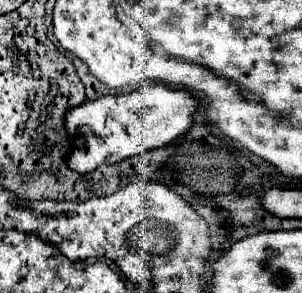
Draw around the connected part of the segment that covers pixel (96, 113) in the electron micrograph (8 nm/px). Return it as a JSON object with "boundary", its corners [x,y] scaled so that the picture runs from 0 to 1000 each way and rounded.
{"boundary":[[[470,290],[417,324],[344,324],[285,345],[219,386],[219,440],[232,461],[305,447],[305,461],[281,468],[285,502],[238,509],[232,577],[298,590],[331,563],[391,556],[437,529],[543,502],[589,461],[623,454],[649,365],[656,345],[623,311],[556,304],[543,290]]]}

